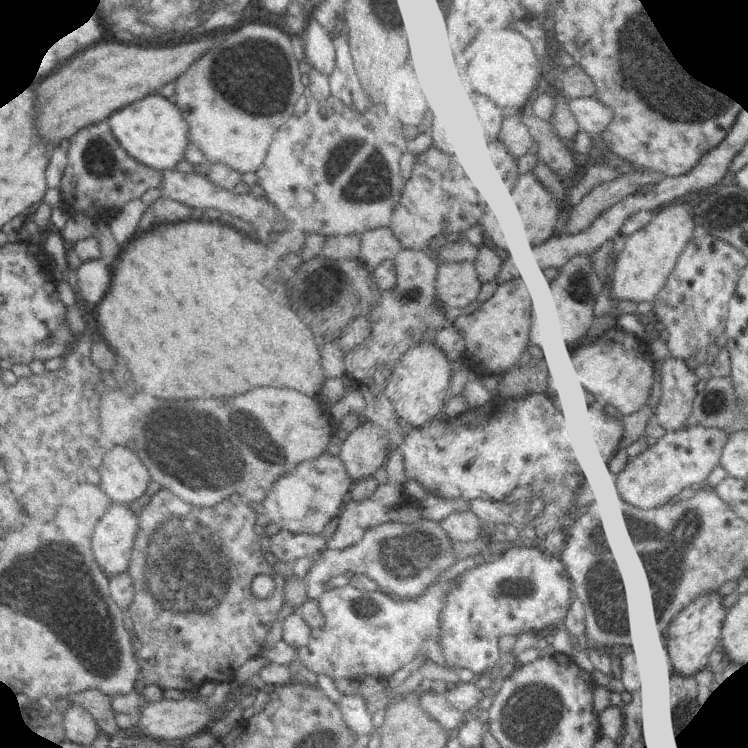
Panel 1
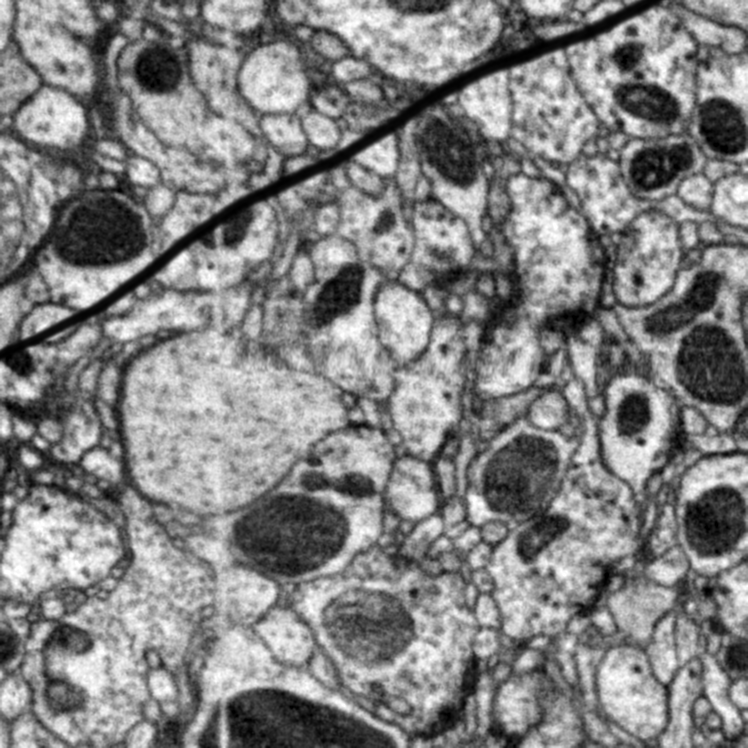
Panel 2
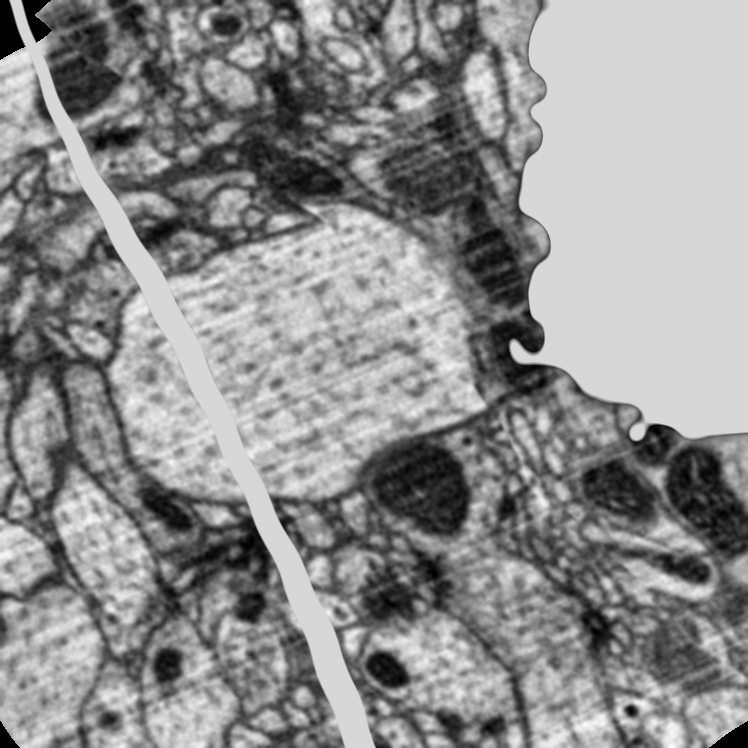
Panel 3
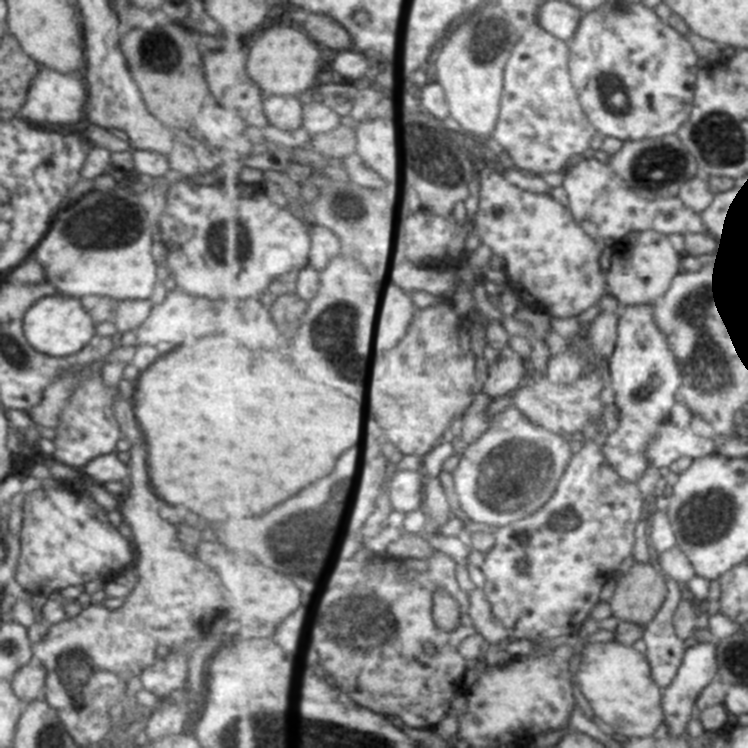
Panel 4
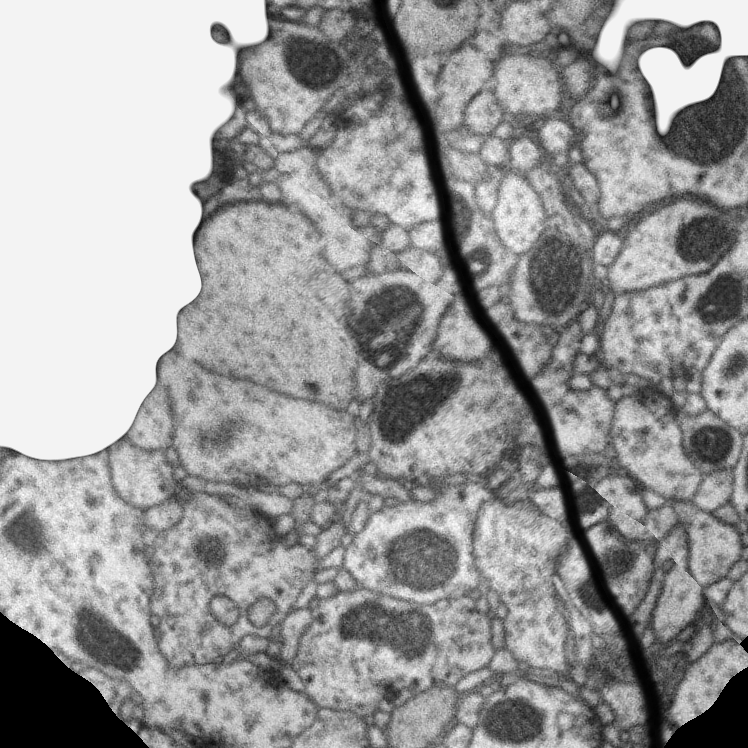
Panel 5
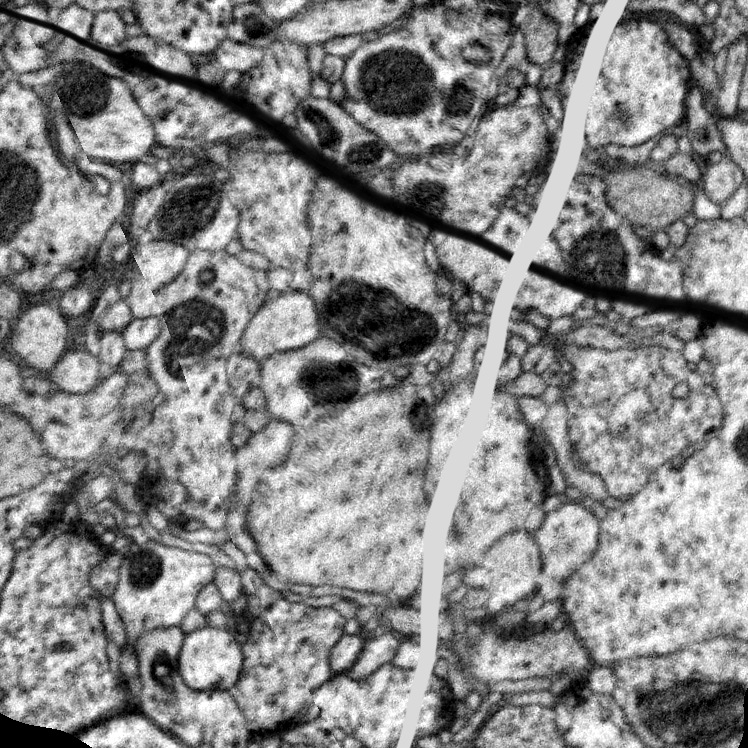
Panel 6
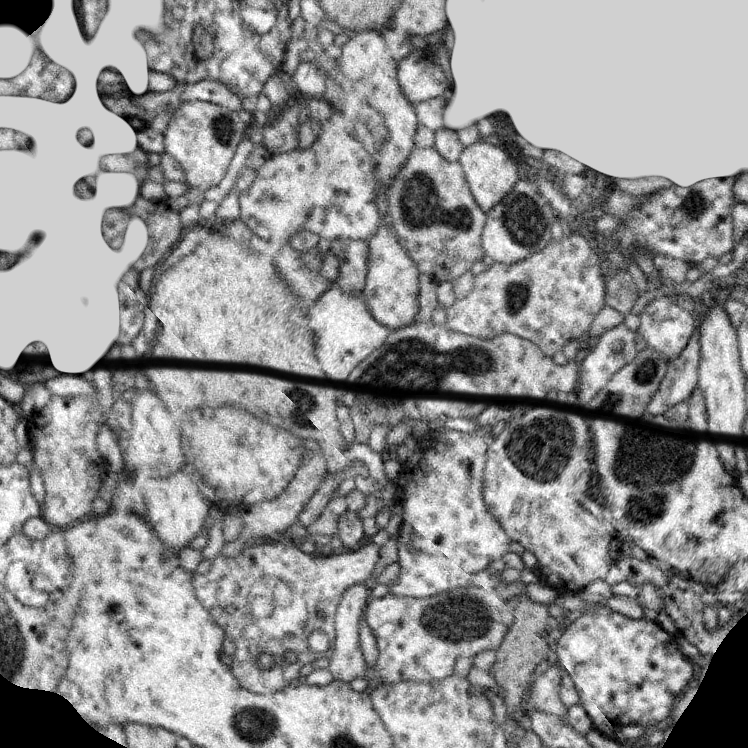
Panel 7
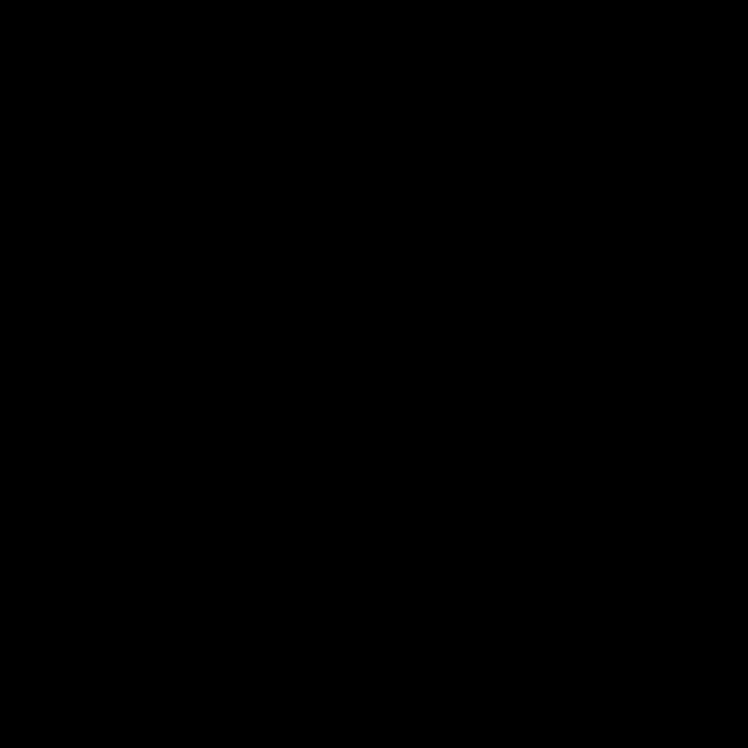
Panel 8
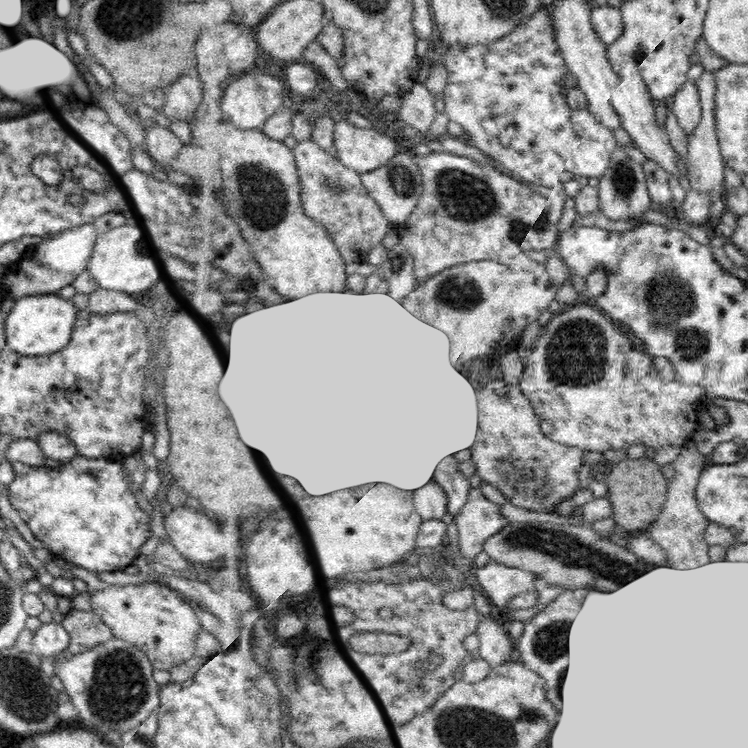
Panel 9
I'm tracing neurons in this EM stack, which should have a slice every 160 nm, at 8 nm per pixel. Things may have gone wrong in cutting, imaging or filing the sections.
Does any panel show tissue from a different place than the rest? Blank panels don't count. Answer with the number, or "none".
3

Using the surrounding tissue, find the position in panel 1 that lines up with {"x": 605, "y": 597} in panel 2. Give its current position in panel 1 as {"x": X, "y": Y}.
{"x": 398, "y": 697}

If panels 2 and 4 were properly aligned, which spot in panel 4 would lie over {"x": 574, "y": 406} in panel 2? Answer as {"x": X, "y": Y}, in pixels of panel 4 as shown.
{"x": 567, "y": 408}

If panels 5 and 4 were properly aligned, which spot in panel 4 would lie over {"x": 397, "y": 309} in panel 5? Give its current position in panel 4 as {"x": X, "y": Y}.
{"x": 331, "y": 332}

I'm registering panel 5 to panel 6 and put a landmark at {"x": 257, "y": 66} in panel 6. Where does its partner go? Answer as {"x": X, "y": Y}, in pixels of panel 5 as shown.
{"x": 677, "y": 427}

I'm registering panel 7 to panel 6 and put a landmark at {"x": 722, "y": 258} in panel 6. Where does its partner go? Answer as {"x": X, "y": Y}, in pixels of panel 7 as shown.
{"x": 450, "y": 737}

